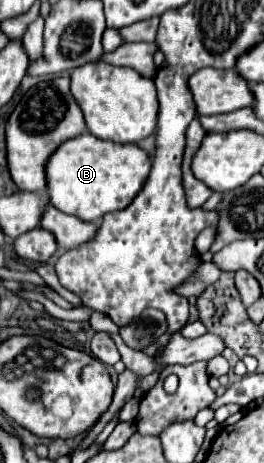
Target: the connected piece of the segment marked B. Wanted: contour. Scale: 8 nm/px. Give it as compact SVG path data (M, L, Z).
M89 132L65 140L45 162L45 180L51 206L77 216L85 222L97 222L107 212L123 210L131 204L151 170L149 154L137 144L117 144L99 140Z

